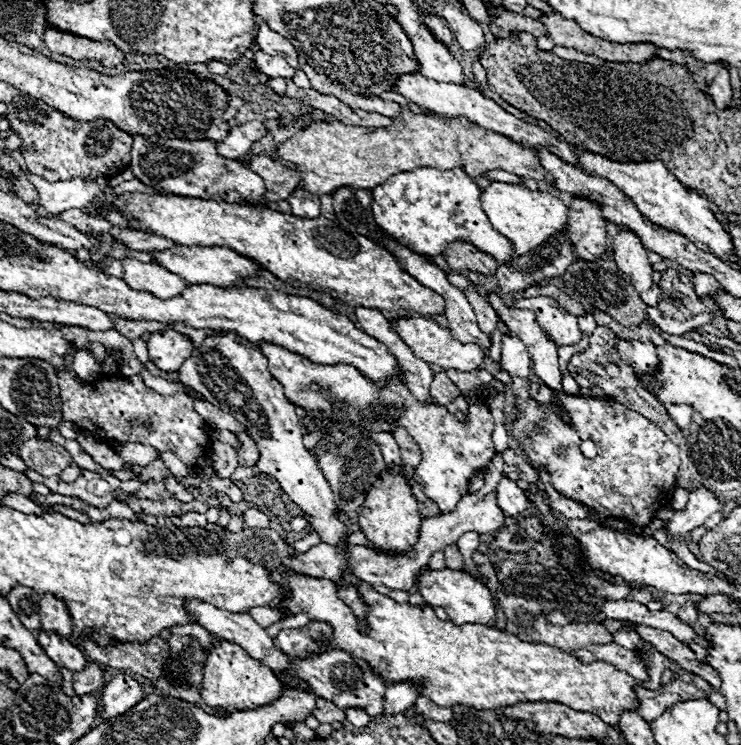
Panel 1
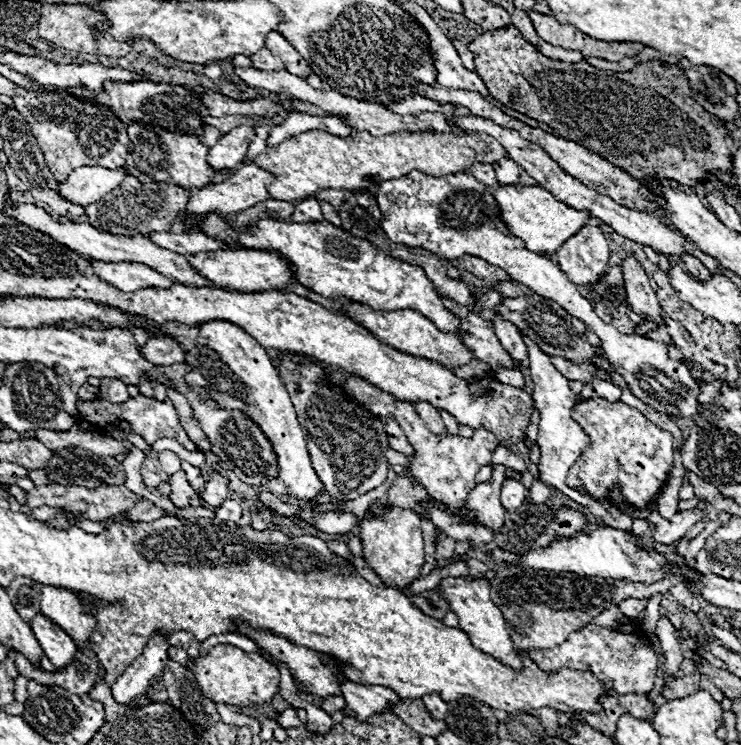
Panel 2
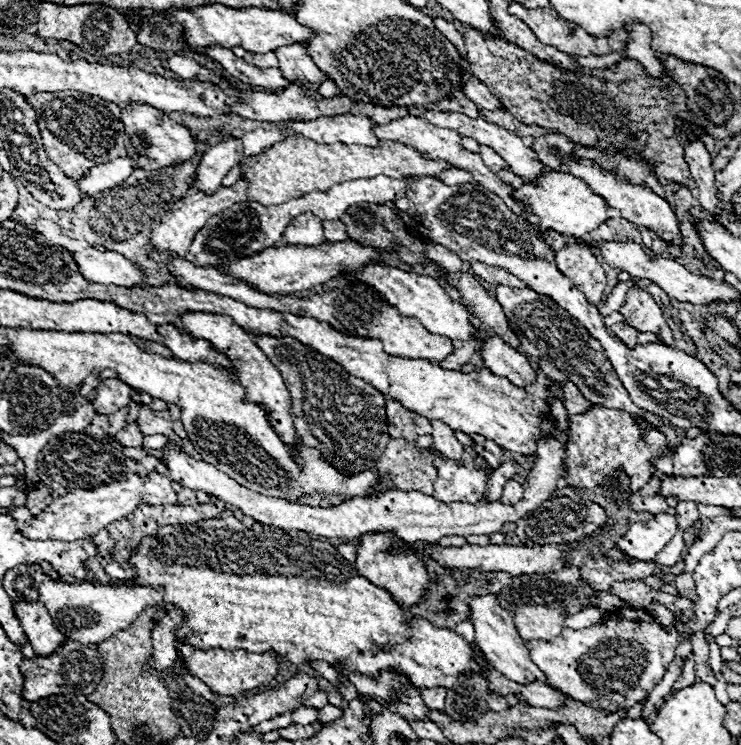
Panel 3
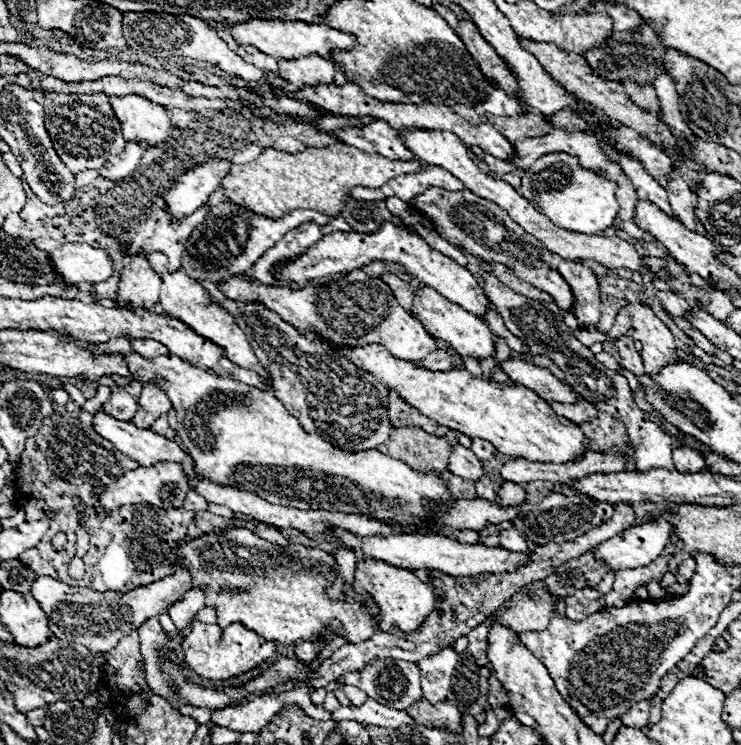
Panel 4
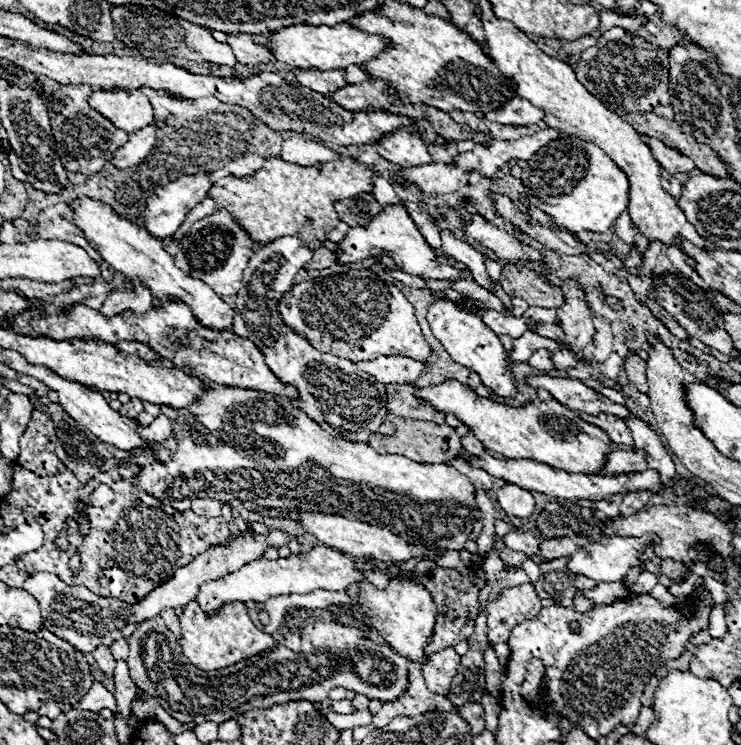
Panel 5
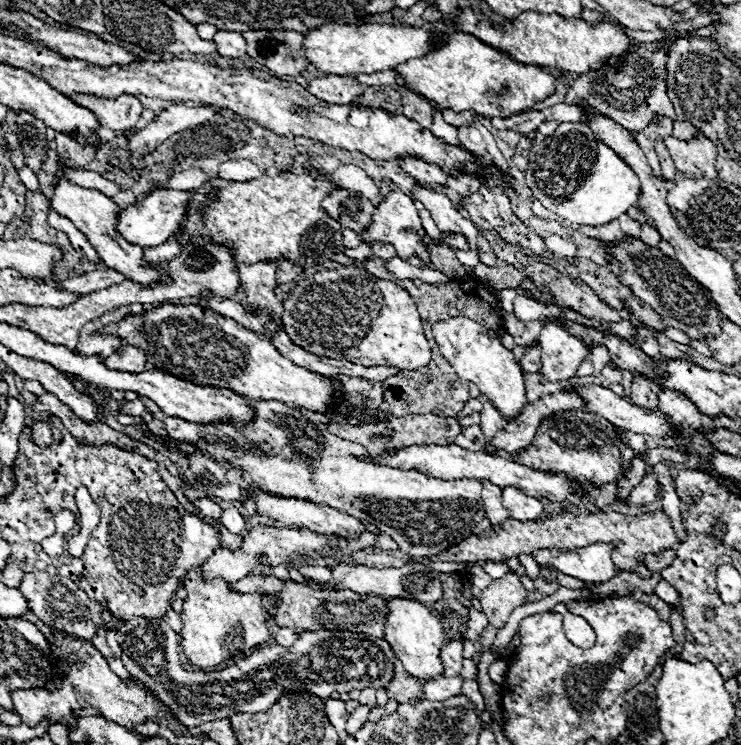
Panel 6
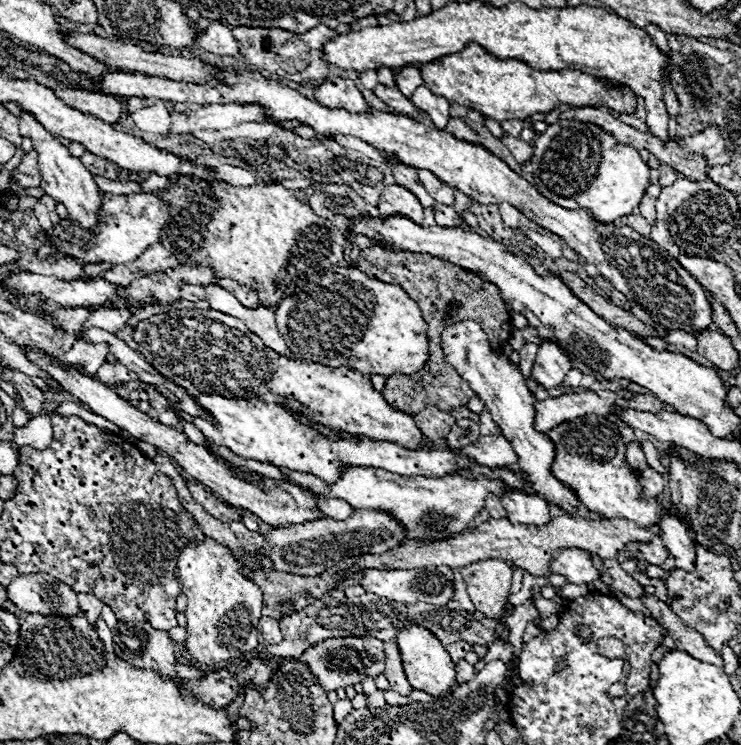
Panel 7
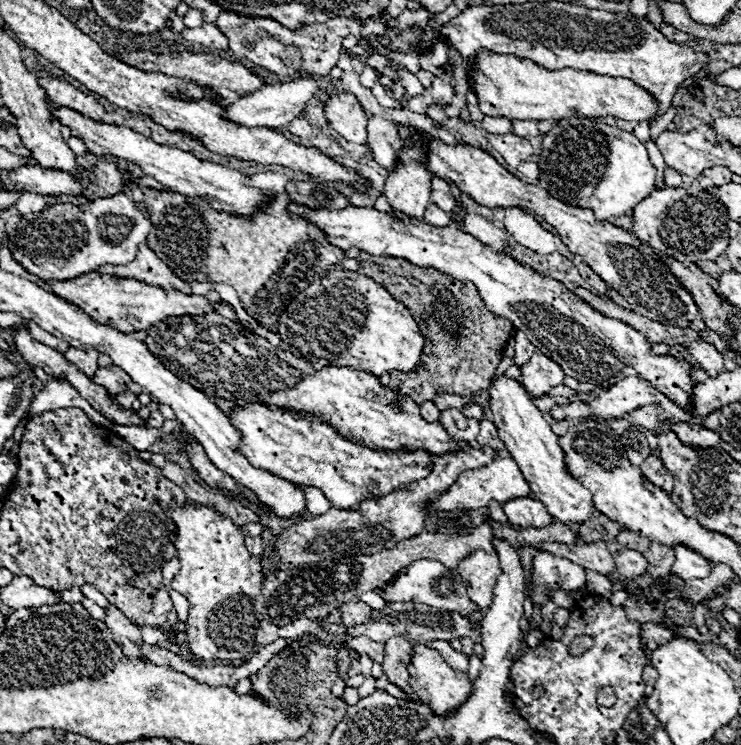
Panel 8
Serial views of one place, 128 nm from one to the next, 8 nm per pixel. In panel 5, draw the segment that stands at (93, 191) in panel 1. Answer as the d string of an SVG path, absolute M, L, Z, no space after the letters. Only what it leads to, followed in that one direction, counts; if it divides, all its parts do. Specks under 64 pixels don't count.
M154 122L154 124L148 124L148 128L142 128L140 132L130 134L128 142L112 154L114 166L130 168L130 166L144 162L144 158L148 156L148 152L152 150L152 146L156 142L156 130L158 130L158 124Z

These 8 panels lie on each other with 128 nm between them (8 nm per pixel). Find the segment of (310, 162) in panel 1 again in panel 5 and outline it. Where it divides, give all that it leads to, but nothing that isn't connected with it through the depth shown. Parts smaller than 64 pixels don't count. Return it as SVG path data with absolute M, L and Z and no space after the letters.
M266 158L256 176L238 180L234 176L220 178L208 190L216 210L226 210L254 240L256 250L280 236L300 236L308 248L324 248L328 232L336 228L334 200L352 198L360 192L370 192L372 172L366 164L358 164L352 158L338 158L330 164L298 166L280 158Z

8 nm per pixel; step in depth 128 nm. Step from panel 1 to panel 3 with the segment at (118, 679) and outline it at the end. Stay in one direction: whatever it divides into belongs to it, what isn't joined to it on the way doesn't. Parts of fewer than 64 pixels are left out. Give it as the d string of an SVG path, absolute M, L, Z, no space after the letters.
M176 606L168 610L168 614L154 626L152 630L152 664L156 670L166 670L178 660L178 648L176 648L176 634L174 628L184 624L184 612Z

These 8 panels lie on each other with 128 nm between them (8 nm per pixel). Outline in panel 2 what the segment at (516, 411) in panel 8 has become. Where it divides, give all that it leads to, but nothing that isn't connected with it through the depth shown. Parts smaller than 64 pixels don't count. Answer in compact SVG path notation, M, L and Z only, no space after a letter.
M210 214L204 218L198 228L200 232L206 232L210 236L216 236L220 240L240 240L244 248L256 248L256 250L276 250L280 256L284 256L294 272L296 280L326 296L326 298L348 298L352 302L376 308L376 310L414 310L432 320L436 328L442 332L456 334L460 330L460 318L452 314L438 292L434 290L434 284L428 280L422 268L416 268L406 262L398 262L390 256L386 256L382 250L374 248L366 240L348 236L346 230L336 228L328 224L326 220L322 224L296 224L296 222L274 222L274 220L262 220L260 224L252 226L250 230L234 230L230 228L222 216Z

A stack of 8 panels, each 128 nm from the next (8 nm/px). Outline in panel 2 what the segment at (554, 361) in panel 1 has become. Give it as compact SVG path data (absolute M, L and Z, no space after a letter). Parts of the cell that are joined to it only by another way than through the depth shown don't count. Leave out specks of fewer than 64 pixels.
M524 336L524 344L528 346L528 352L530 352L530 376L532 376L532 382L534 382L532 398L534 398L536 410L540 412L540 422L538 422L538 446L540 446L538 470L540 470L540 482L546 484L546 486L558 488L560 492L566 494L566 490L568 490L568 486L564 484L566 474L568 474L570 466L576 462L576 458L582 454L582 450L590 442L588 436L582 432L582 428L570 416L574 404L580 398L578 398L578 394L574 394L568 388L568 380L552 366L548 354L544 354L526 336Z

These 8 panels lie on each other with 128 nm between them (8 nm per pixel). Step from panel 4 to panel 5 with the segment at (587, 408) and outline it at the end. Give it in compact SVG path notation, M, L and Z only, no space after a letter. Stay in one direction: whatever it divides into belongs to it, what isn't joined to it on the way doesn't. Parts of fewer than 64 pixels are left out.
M580 414L580 418L586 420L586 422L590 422L590 424L596 424L596 426L600 426L600 428L604 428L614 444L632 446L632 432L626 428L626 424L624 424L622 420L616 420L616 418L606 416L606 414L598 414L598 416Z

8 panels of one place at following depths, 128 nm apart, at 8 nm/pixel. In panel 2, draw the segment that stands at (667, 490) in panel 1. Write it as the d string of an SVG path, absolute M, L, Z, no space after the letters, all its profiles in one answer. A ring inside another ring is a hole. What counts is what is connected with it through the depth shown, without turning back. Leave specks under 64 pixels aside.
M498 312L494 314L492 324L494 324L494 332L496 332L502 348L512 356L512 360L518 360L518 362L526 360L528 358L528 348L526 348L526 344L522 340L520 330L512 322L504 320ZM582 400L572 408L572 418L582 426L591 440L590 447L572 464L566 478L570 488L586 486L586 490L602 500L608 490L618 484L626 502L634 508L646 508L664 486L672 468L672 434L654 426L642 412L624 402Z

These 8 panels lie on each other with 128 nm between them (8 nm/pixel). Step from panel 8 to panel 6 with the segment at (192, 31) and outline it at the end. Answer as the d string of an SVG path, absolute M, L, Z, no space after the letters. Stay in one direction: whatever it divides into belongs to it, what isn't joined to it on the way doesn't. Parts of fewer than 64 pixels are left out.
M218 30L212 40L214 40L220 56L228 56L228 58L242 58L242 56L246 56L246 42L244 42L244 38L238 32Z

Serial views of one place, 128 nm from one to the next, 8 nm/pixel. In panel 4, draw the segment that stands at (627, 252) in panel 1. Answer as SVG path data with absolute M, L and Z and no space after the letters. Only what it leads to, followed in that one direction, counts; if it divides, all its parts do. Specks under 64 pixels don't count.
M628 304L624 306L618 316L616 316L616 322L614 326L610 328L608 334L598 332L596 329L593 330L572 330L574 337L582 342L585 346L590 347L596 342L605 342L610 340L616 340L620 336L632 336L634 340L640 340L642 342L642 360L644 360L644 366L646 366L646 372L648 374L660 374L664 364L668 362L676 362L678 360L678 354L676 354L676 346L674 346L674 338L670 334L670 330L664 326L664 322L660 318L654 316L652 308L648 308L646 304Z

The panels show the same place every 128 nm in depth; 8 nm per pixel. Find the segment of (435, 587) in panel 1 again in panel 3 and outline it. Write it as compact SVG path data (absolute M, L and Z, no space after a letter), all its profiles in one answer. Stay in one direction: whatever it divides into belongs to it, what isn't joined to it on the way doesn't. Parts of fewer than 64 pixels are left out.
M494 596L472 598L472 624L474 624L474 638L476 638L474 642L480 646L484 658L496 672L500 672L502 676L508 676L508 680L518 682L518 684L530 684L534 680L542 680L544 684L548 684L544 672L532 662L526 644L518 636L512 616L504 608L500 608Z

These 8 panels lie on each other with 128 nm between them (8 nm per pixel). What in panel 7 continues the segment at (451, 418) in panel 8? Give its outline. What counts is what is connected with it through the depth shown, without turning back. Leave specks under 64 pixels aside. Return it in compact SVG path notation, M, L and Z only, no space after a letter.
M458 418L456 424L450 428L448 436L446 436L446 444L450 448L460 448L460 446L468 446L474 440L480 438L480 430L478 424L468 420L468 418Z

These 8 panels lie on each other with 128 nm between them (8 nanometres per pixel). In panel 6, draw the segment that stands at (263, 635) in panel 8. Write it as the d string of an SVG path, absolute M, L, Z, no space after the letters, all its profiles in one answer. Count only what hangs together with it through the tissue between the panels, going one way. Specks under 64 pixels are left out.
M280 628L280 630L276 630L274 632L274 642L276 644L280 644L280 646L292 646L294 642L296 642L296 634L294 634L294 630L290 630L290 628Z

